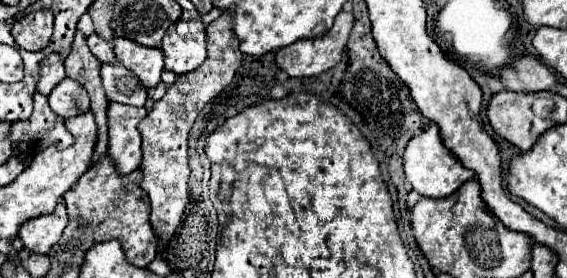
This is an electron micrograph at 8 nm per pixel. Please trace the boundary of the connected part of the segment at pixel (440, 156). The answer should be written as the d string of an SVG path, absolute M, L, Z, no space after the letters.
M430 124L426 130L422 130L418 136L412 136L412 140L406 146L404 152L404 172L408 182L414 186L414 190L420 196L428 198L444 198L456 192L466 180L474 178L476 174L460 164L460 160L442 144L440 140L440 128L436 124Z

